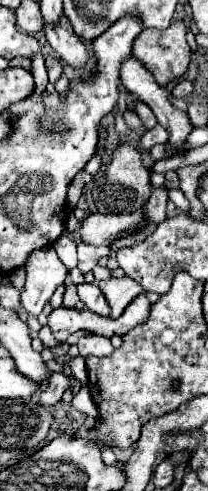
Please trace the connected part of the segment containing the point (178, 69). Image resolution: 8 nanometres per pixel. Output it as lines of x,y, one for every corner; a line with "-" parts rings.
175,21
165,31
143,29
133,41
131,55
149,67
159,85
167,85
179,79
189,67
191,51
185,33
185,21

